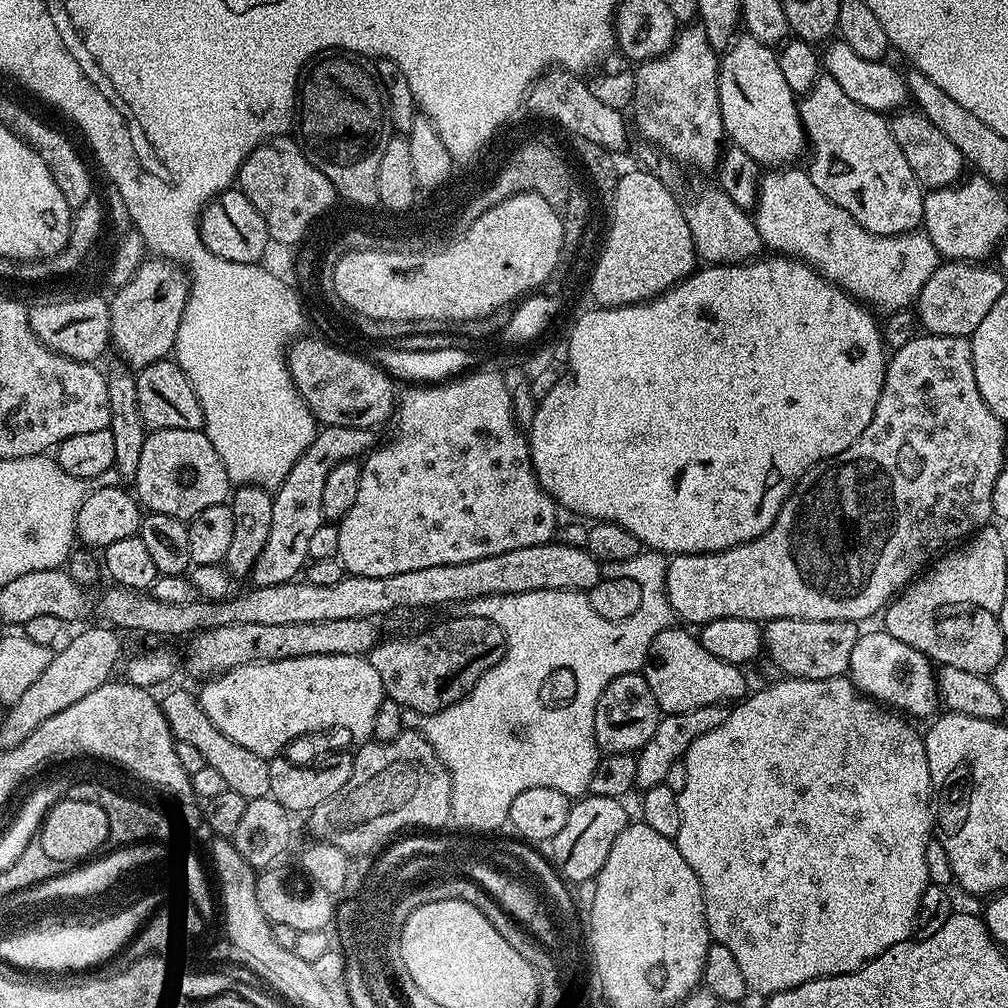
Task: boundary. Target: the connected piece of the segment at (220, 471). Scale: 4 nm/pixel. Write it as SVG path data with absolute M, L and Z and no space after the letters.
M157 428L145 435L134 495L149 513L166 514L187 522L202 510L225 503L233 488L222 458L218 458L218 450L210 446L210 438L201 429Z

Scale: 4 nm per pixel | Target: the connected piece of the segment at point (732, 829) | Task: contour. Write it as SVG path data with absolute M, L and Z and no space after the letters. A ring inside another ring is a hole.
M847 675L826 678L825 680L780 678L777 684L772 684L769 688L762 689L761 692L754 692L747 698L739 701L729 711L726 722L722 722L722 726L714 726L714 730L702 734L702 738L694 738L694 742L690 742L690 750L686 750L686 754L682 758L682 768L684 764L684 785L679 785L678 788L680 809L682 810L682 826L678 826L678 834L674 839L676 841L676 849L680 851L682 858L686 858L690 870L694 870L694 874L702 886L704 913L706 914L706 922L708 923L709 937L715 943L727 946L734 954L738 966L742 969L742 978L746 978L746 986L749 990L753 993L757 992L760 998L767 998L779 992L785 992L791 988L802 986L811 980L818 980L822 976L841 976L847 972L857 972L861 966L870 963L874 958L878 958L886 950L890 950L890 946L909 939L913 935L920 899L926 889L928 889L930 883L926 874L926 846L934 839L934 797L932 795L930 766L926 762L923 735L919 731L916 733L907 724L909 721L901 713L895 710L889 710L887 707L877 704L872 697L859 692L856 685L852 683Z

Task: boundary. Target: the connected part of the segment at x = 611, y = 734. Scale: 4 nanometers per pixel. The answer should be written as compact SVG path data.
M627 672L615 676L602 690L594 714L594 738L601 753L629 754L640 751L650 740L662 713L646 678L640 672Z

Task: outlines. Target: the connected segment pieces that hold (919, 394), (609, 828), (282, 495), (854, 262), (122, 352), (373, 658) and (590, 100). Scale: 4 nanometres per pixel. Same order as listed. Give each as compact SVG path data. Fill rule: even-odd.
M918 334L906 346L895 349L887 357L882 382L882 394L878 406L874 406L874 418L866 430L842 454L832 460L815 464L796 483L796 489L786 498L774 522L758 538L745 544L734 546L721 552L702 554L682 554L668 560L664 589L673 613L680 616L685 625L703 626L718 618L746 618L757 622L767 622L778 618L806 618L807 620L855 620L863 622L867 616L879 613L939 553L957 542L963 541L970 530L977 530L993 519L992 491L998 474L1006 467L1004 460L1004 429L1006 424L998 419L983 401L975 382L971 354L972 341L966 336L935 336Z
M591 794L573 803L570 818L566 818L566 826L562 826L562 830L558 830L558 834L550 842L551 863L569 885L584 884L587 880L588 883L595 881L602 866L606 866L606 858L610 858L614 838L618 838L618 834L627 827L630 820L624 804L621 799L602 798Z
M324 426L317 431L314 442L310 442L310 446L306 446L306 450L300 455L298 462L294 462L294 466L290 466L290 474L286 474L286 478L281 482L279 488L275 489L270 514L270 534L266 538L266 546L262 550L262 554L258 554L258 562L250 573L250 580L253 580L251 583L255 587L286 584L295 581L301 575L302 569L309 563L310 537L318 530L318 526L326 523L320 505L326 474L330 474L330 470L334 470L334 466L338 466L342 462L356 460L373 451L378 444L376 434L371 428L351 428L350 426Z
M800 166L768 170L760 177L760 193L756 195L754 219L765 249L804 261L830 283L843 288L848 295L856 297L869 309L881 308L884 314L891 314L915 305L922 286L926 285L942 263L938 250L934 250L934 242L930 242L923 230L903 232L897 236L879 236L866 230L858 222L854 222L854 218L850 218L850 214L846 214L842 206L834 206L834 202L830 202L830 198L826 198L826 194L822 194L822 190L814 186L803 167L796 167Z
M148 258L125 285L111 293L110 344L127 367L139 370L155 360L165 359L175 349L189 291L190 281L179 264L163 258Z
M459 614L453 620L444 620L425 632L416 632L413 636L396 636L393 640L381 639L366 653L366 659L382 678L385 697L398 702L405 709L413 708L416 714L427 714L448 708L463 700L468 692L482 678L486 670L490 670L504 657L504 631L485 616L469 616Z
M554 68L542 73L528 90L526 108L544 120L553 120L554 123L561 124L572 138L585 139L586 142L602 148L605 153L622 151L628 144L628 124L624 121L625 113L614 106L606 106L606 102L600 101L595 96L591 83L587 79L579 80L579 78L581 77L575 71L565 71L562 68Z

